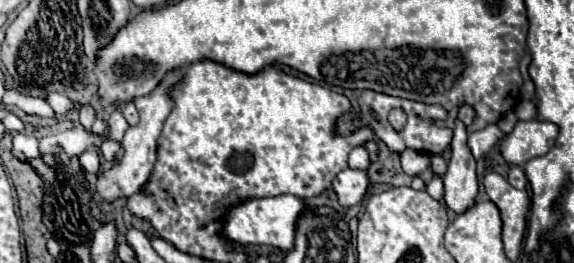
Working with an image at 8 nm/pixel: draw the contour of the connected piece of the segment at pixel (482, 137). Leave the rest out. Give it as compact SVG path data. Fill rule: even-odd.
M491 123L489 127L485 127L485 129L481 129L481 131L469 133L467 143L469 143L469 149L471 149L473 157L479 159L481 155L485 155L491 147L495 147L495 145L499 143L499 139L501 139L503 135L505 135L505 133L497 127L497 123Z

